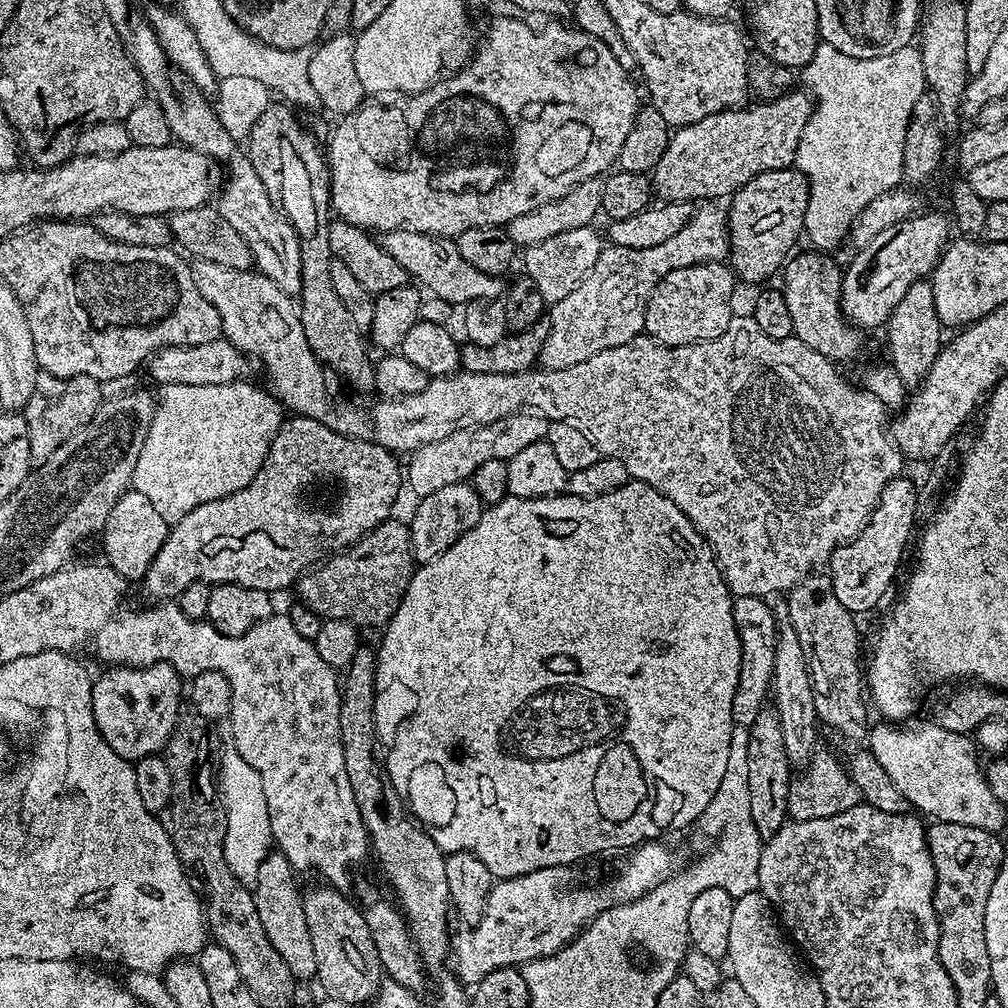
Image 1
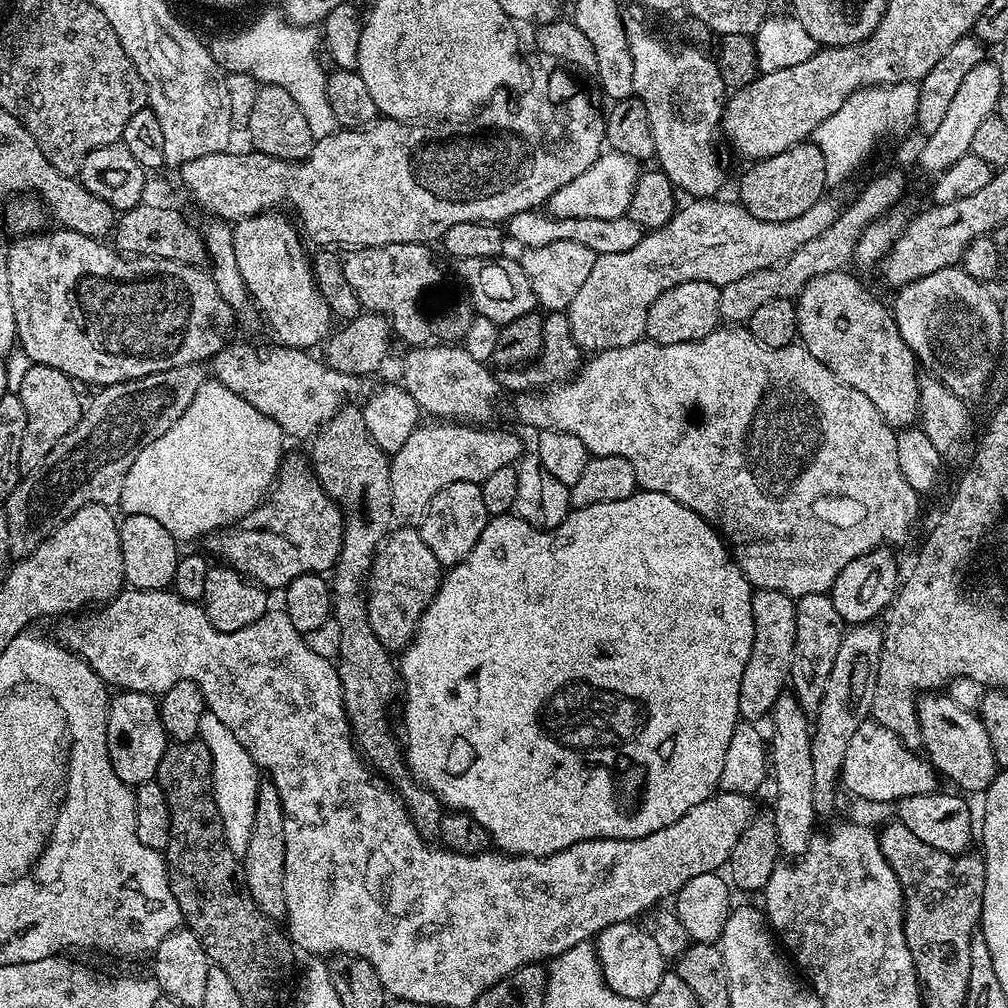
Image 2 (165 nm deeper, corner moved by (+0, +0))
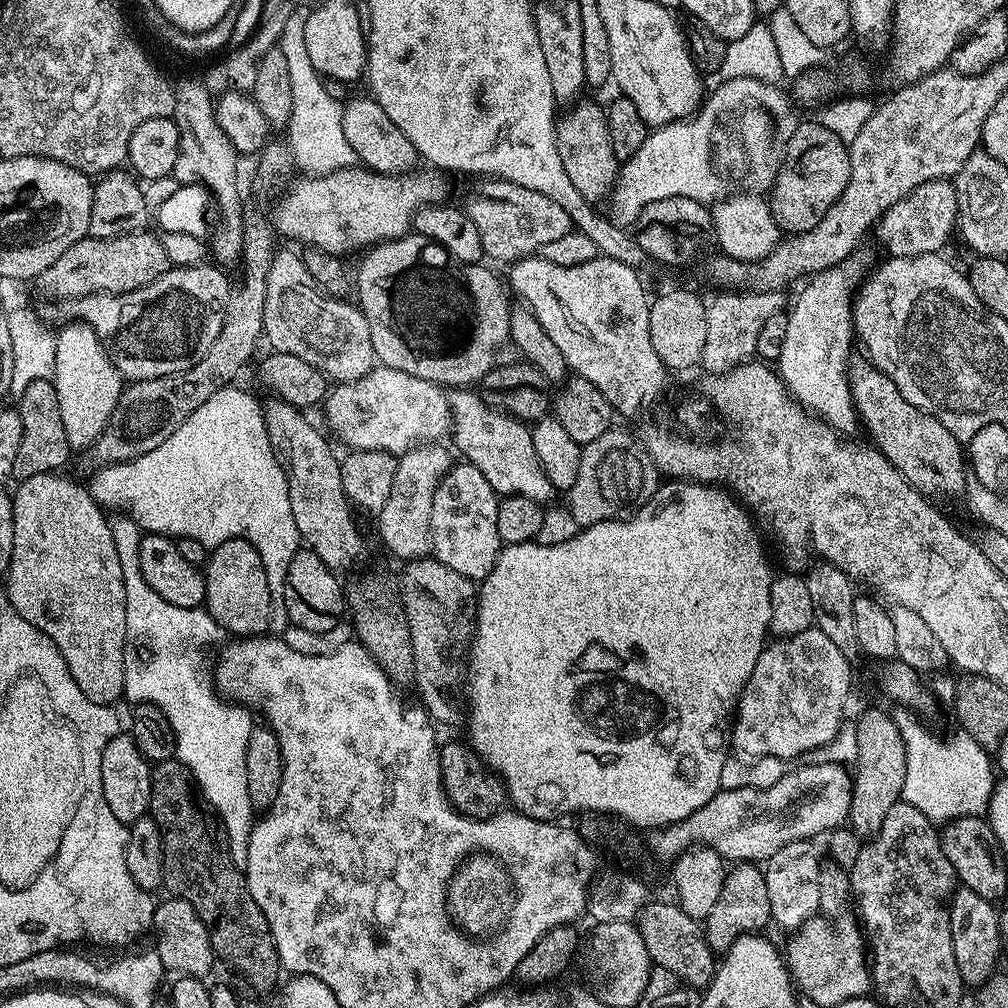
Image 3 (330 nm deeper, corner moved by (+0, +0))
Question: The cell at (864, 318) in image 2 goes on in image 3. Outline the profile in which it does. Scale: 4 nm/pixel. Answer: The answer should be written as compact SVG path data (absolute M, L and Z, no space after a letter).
M861 358L857 364L855 361L849 367L848 381L850 382L850 390L854 398L859 423L872 435L871 443L875 448L900 471L902 478L906 478L906 482L910 482L910 486L917 488L925 498L933 498L932 496L936 495L958 495L959 497L965 491L965 449L961 442L956 440L954 434L950 434L946 427L938 422L938 418L918 410L918 406L910 406L910 402L906 402L906 398L902 398L902 394L898 394L898 386L894 386L894 382L890 382L890 378L886 378L886 374L882 374L867 359Z

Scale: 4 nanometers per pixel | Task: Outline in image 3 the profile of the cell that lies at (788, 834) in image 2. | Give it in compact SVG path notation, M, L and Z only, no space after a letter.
M812 840L790 842L763 865L767 897L770 898L771 923L775 926L795 930L820 912L818 870L822 856L816 853L814 845Z

